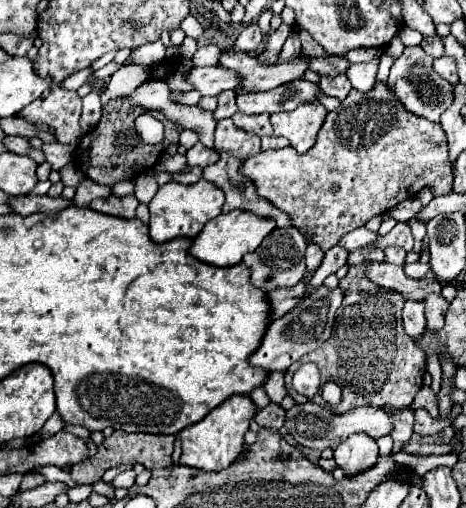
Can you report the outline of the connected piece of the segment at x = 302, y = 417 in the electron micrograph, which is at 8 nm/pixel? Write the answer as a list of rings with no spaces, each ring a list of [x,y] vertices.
[[[308,401],[304,405],[294,405],[290,411],[286,411],[284,429],[294,437],[294,441],[298,445],[324,451],[326,447],[336,449],[338,443],[342,443],[348,435],[358,433],[358,431],[364,431],[374,439],[378,439],[382,435],[388,435],[392,431],[392,423],[390,423],[388,411],[380,409],[380,407],[356,407],[348,413],[332,413],[330,409]]]

